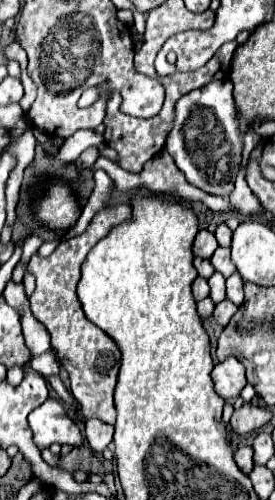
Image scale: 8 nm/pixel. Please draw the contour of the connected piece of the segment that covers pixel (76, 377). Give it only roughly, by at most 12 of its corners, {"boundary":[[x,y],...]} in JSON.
{"boundary":[[129,205],[41,259],[33,315],[47,327],[83,417],[115,423],[121,349],[87,321],[77,283],[87,253]]}

